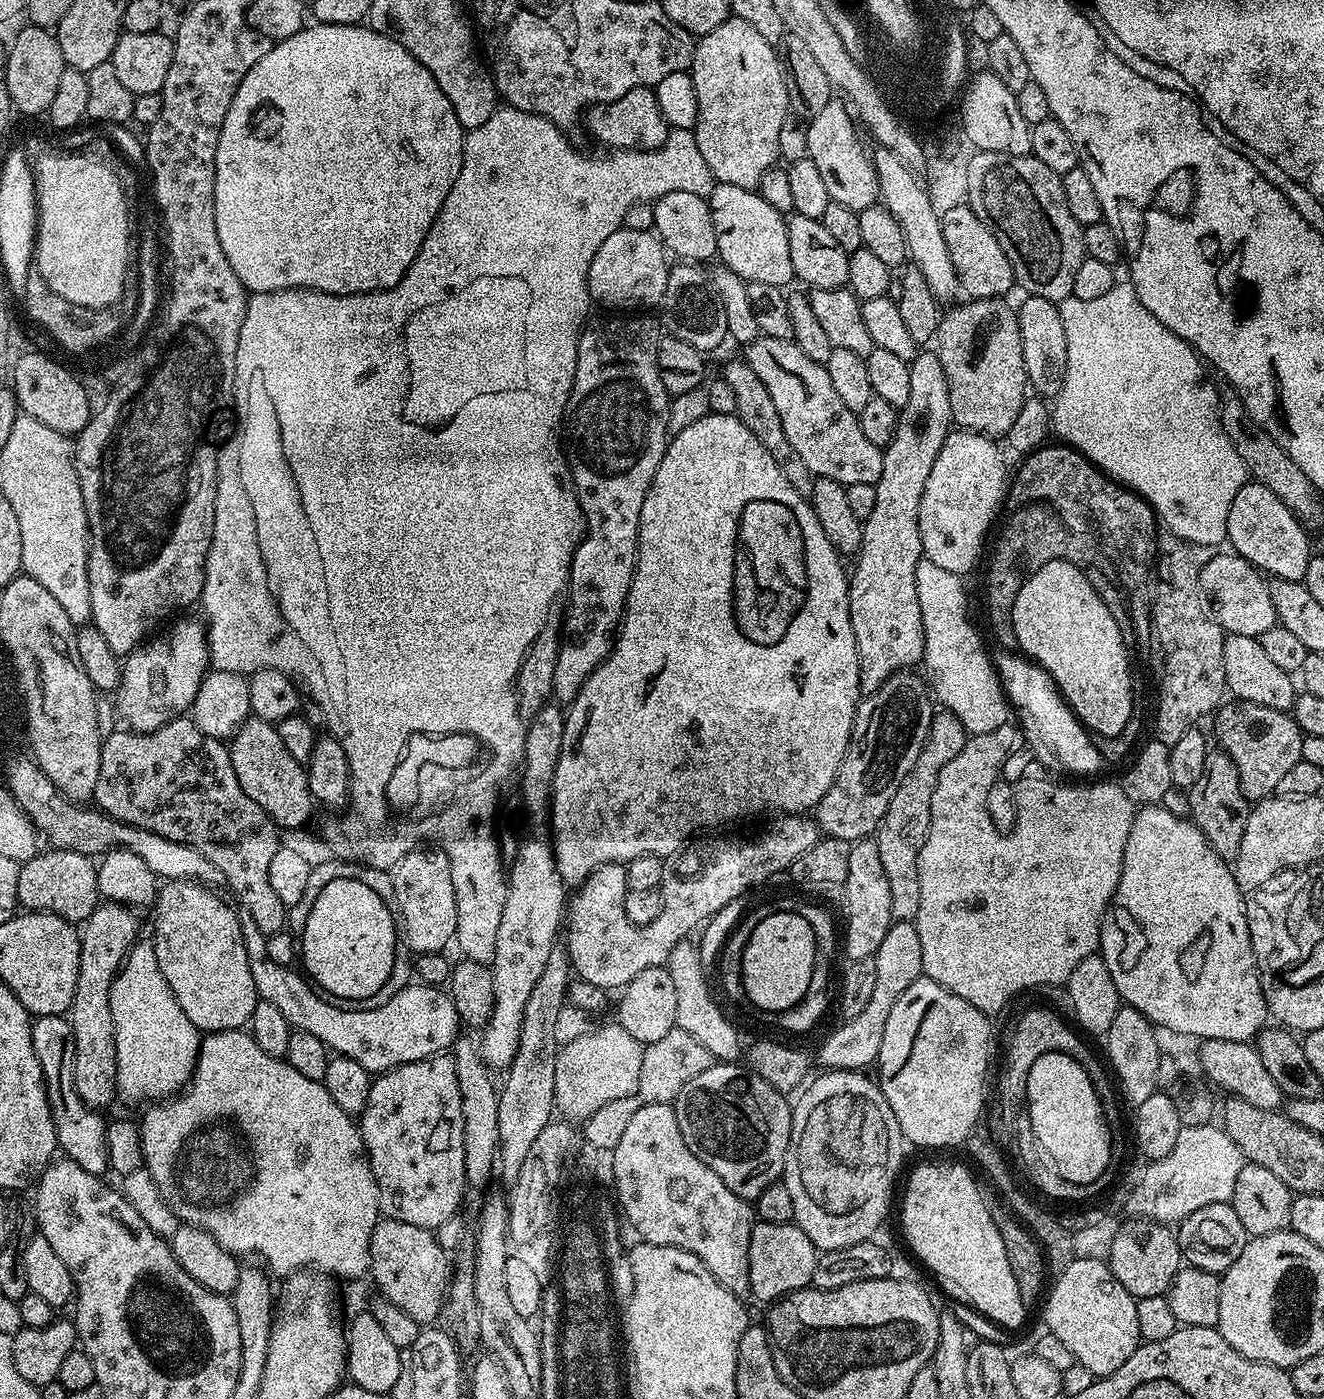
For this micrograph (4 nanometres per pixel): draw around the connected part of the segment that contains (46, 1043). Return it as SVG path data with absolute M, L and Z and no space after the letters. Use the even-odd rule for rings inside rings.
M38 1016L31 1021L31 1025L32 1045L34 1046L34 1054L42 1066L42 1074L48 1086L48 1101L50 1102L54 1126L56 1127L56 1143L59 1151L67 1159L78 1162L78 1166L82 1166L82 1170L103 1177L109 1171L106 1120L105 1117L100 1117L103 1115L99 1111L84 1104L80 1095L76 1093L76 1084L72 1081L72 1066L70 1063L70 1045L74 1042L72 1028L68 1025L68 1021L64 1016Z

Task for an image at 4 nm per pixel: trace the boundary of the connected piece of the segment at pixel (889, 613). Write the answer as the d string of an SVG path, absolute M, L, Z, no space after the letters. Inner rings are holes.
M921 351L910 361L910 402L899 409L900 417L894 438L883 449L882 478L878 478L876 501L870 518L863 521L864 533L860 550L855 557L856 569L851 569L848 582L850 602L850 626L854 626L854 642L858 646L858 670L861 693L877 692L882 682L889 680L895 672L911 669L924 659L924 631L922 612L918 610L918 586L916 567L924 555L922 534L918 530L918 506L924 493L926 478L936 461L942 442L953 427L950 410L950 390L946 386L946 374L935 351Z

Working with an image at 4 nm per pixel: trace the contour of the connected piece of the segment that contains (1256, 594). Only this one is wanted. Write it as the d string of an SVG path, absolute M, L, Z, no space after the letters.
M1231 550L1219 552L1212 554L1217 556L1210 557L1205 564L1199 565L1198 586L1202 590L1202 606L1206 606L1206 614L1210 614L1210 618L1214 618L1214 622L1218 622L1227 635L1242 634L1259 638L1278 624L1274 602L1270 602L1269 581L1260 569L1246 562L1246 558L1237 556Z

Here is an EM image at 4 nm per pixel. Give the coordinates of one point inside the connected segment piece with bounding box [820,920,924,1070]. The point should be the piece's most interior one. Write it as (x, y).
(858, 1042)

